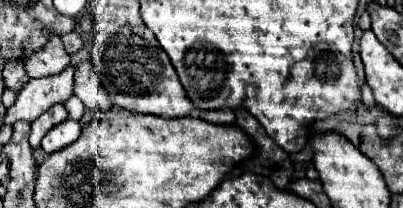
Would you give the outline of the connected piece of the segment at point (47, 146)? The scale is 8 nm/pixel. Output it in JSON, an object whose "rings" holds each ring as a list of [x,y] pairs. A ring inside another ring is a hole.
{"rings":[[[66,119],[62,123],[58,123],[56,127],[52,127],[44,139],[42,139],[42,149],[46,153],[54,153],[54,151],[60,151],[64,147],[68,147],[70,143],[74,143],[78,139],[82,131],[82,125],[74,119]]]}

